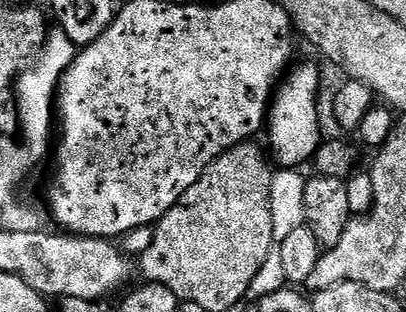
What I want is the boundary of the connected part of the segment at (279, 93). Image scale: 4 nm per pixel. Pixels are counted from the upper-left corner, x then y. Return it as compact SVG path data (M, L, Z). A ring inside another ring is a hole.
M297 65L279 83L274 94L274 101L270 106L270 113L266 118L268 142L272 145L277 160L280 161L279 165L284 168L300 168L303 167L303 162L311 163L322 141L322 135L320 135L320 74L315 70L315 65L302 65L304 66L298 67Z

